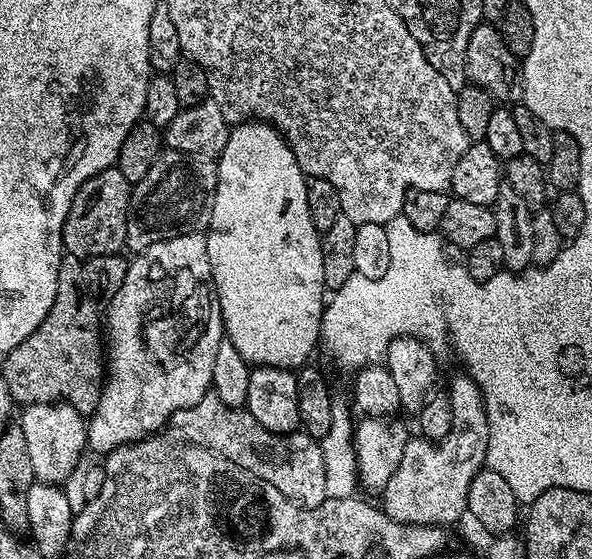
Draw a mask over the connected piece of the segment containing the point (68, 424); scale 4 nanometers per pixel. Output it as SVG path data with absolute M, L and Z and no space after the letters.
M52 403L50 405L29 405L22 410L23 418L18 418L21 431L25 431L25 444L29 446L29 459L33 462L33 471L40 482L48 485L59 485L67 480L72 472L80 468L83 449L88 448L87 426L84 414L71 405Z

